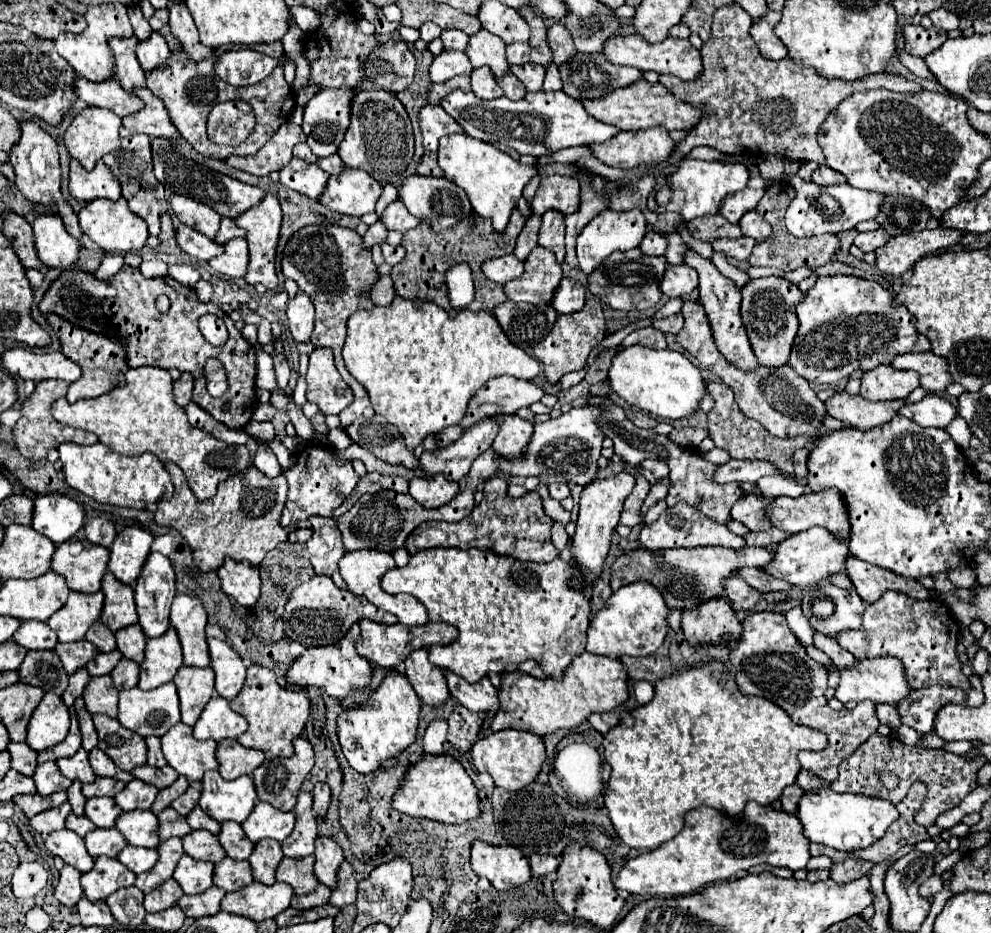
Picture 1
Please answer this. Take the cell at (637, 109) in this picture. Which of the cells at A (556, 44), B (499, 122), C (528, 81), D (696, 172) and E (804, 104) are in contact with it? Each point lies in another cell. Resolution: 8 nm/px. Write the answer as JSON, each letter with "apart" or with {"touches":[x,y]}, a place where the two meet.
{"A":"apart","B":{"touches":[598,119]},"C":"apart","D":"apart","E":{"touches":[685,102]}}

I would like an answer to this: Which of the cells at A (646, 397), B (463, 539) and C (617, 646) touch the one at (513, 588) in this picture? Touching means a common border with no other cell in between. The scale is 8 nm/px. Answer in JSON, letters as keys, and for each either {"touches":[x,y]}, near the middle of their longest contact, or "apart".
{"A":"apart","B":{"touches":[486,549]},"C":{"touches":[585,634]}}

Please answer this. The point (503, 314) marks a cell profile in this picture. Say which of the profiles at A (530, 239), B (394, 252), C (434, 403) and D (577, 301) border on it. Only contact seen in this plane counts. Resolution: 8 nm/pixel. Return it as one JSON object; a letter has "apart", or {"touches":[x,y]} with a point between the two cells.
{"A":"apart","B":"apart","C":{"touches":[508,337]},"D":{"touches":[554,308]}}

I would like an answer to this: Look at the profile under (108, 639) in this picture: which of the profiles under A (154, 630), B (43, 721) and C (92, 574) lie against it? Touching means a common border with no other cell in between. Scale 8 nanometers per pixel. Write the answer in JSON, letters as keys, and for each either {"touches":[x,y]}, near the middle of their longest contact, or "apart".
{"A":"apart","B":"apart","C":"apart"}

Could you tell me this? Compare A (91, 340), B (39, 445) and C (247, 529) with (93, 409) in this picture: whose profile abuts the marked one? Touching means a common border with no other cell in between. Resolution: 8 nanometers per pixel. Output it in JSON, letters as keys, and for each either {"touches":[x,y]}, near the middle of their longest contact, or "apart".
{"A":{"touches":[99,395]},"B":{"touches":[69,425]},"C":{"touches":[190,487]}}

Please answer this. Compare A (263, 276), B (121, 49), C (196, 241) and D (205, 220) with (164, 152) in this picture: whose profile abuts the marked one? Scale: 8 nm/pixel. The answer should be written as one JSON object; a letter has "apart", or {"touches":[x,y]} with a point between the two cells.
{"A":{"touches":[251,208]},"B":"apart","C":"apart","D":{"touches":[197,199]}}

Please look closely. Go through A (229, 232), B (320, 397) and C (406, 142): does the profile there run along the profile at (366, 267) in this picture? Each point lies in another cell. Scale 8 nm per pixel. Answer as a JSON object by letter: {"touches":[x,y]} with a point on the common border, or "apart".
{"A":"apart","B":{"touches":[340,376]},"C":"apart"}

